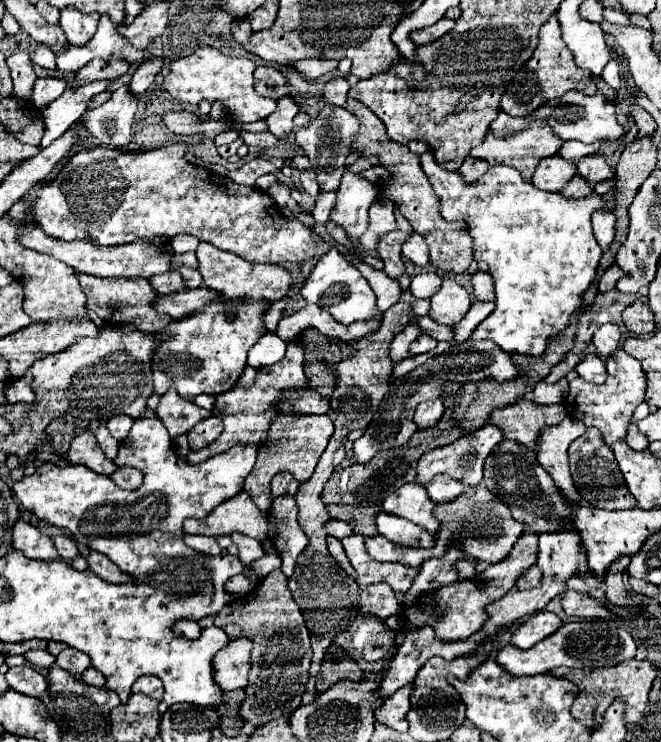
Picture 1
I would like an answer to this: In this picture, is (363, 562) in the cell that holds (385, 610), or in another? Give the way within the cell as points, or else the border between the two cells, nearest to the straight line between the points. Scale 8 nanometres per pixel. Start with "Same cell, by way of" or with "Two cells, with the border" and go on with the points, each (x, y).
Two cells, with the border (360, 590), (366, 589), (369, 585), (375, 583), (386, 583), (389, 584), (396, 591), (396, 594), (399, 595)

